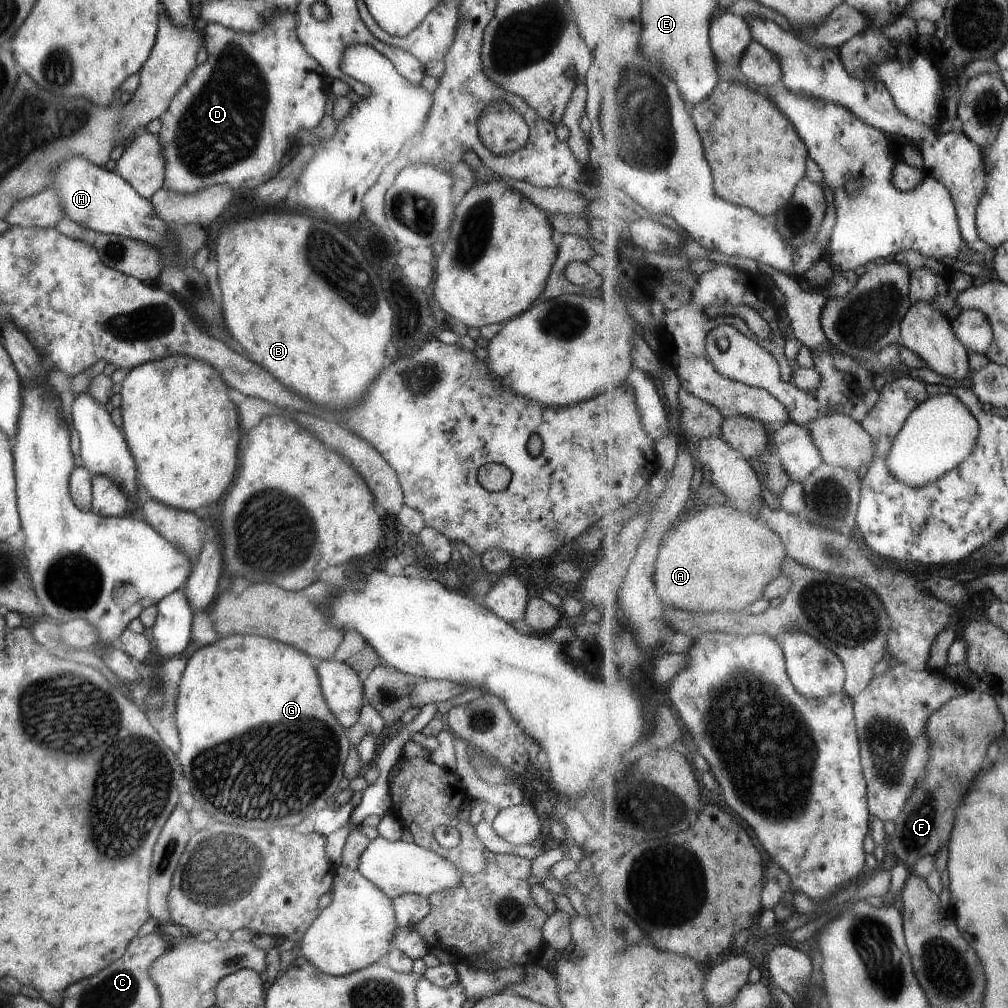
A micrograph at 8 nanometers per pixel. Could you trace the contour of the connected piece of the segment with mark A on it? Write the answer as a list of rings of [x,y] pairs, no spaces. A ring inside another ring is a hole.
[[[715,504],[713,506],[707,506],[707,508],[691,512],[690,516],[685,520],[685,522],[680,524],[675,528],[675,530],[673,530],[673,532],[671,531],[666,536],[661,545],[656,562],[656,589],[665,606],[667,607],[675,607],[678,609],[695,612],[744,611],[747,606],[751,606],[751,604],[753,604],[753,602],[757,602],[759,598],[764,598],[767,586],[784,574],[784,564],[786,563],[787,559],[788,550],[783,542],[783,539],[781,539],[780,536],[761,518],[752,517],[749,513],[746,513],[745,511],[742,511],[731,504]]]

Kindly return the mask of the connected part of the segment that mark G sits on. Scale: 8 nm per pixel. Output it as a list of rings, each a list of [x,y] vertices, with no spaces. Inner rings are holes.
[[[240,634],[219,637],[211,644],[200,646],[191,656],[188,656],[178,682],[178,694],[174,702],[176,733],[179,737],[177,760],[183,768],[183,776],[187,778],[191,786],[195,804],[203,808],[207,814],[211,814],[215,822],[225,822],[225,824],[243,826],[243,828],[261,828],[261,830],[285,825],[293,827],[305,816],[313,815],[316,810],[330,807],[331,800],[339,795],[337,782],[343,777],[343,763],[347,758],[347,750],[349,750],[346,728],[358,721],[360,708],[364,704],[359,677],[345,661],[339,662],[333,658],[321,659],[317,668],[314,668],[309,655],[291,645],[259,635]]]

